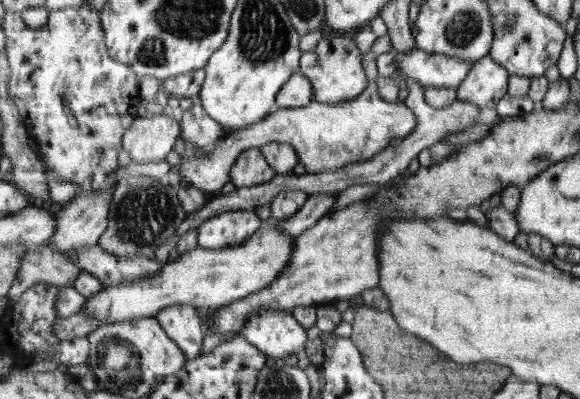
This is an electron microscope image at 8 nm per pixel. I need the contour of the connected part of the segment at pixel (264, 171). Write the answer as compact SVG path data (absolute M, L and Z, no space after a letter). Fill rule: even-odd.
M260 149L243 151L231 171L232 185L236 189L267 183L276 175Z

